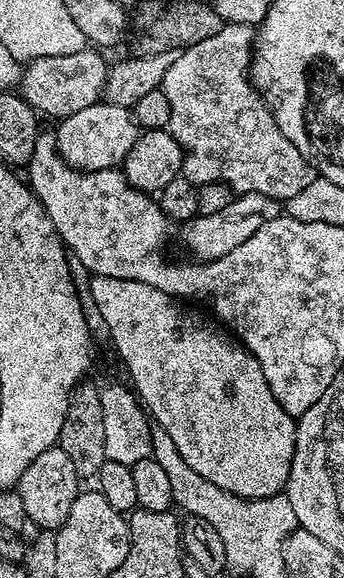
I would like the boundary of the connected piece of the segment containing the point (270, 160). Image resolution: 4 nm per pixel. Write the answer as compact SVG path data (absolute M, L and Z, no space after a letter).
M222 23L219 34L215 34L211 38L203 38L203 42L195 42L190 48L182 48L177 52L175 62L171 62L167 74L163 74L163 82L160 86L163 94L167 94L167 103L171 105L171 122L167 131L175 138L175 142L179 142L179 146L185 152L181 175L188 178L192 184L200 186L210 184L211 182L219 182L220 184L226 184L228 188L232 188L234 193L237 194L243 192L263 194L267 198L275 198L284 202L295 198L295 194L299 194L299 190L303 190L303 186L309 184L311 169L308 162L305 161L305 153L300 152L295 146L291 146L291 141L287 138L287 134L283 134L283 130L279 130L272 110L265 105L265 100L257 93L257 89L253 86L249 74L249 65L251 63L251 53L254 43L255 32L250 25Z

